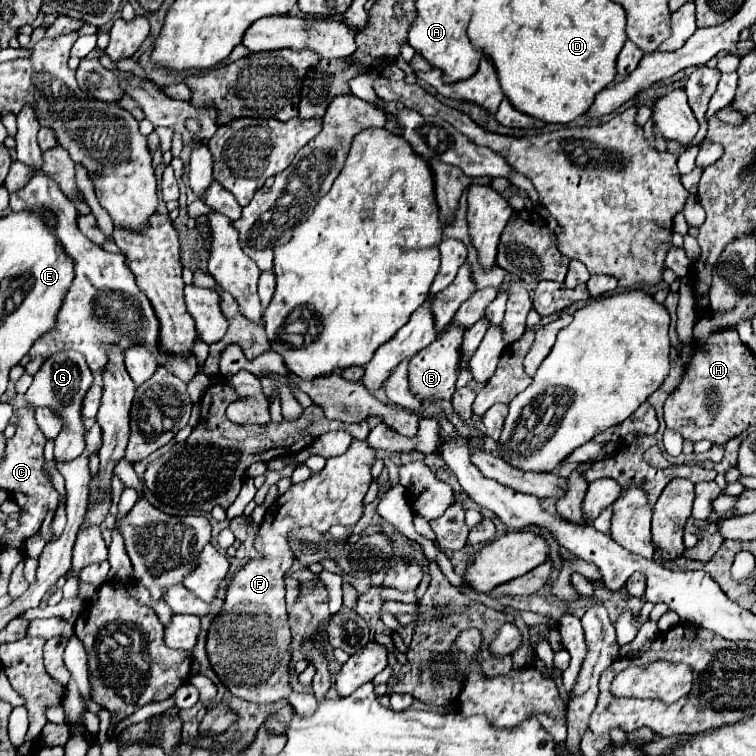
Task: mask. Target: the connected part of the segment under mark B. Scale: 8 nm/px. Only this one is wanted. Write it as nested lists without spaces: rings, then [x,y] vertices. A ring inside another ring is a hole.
[[[452,326],[452,330],[446,330],[430,346],[426,346],[416,356],[412,356],[410,370],[408,370],[408,380],[410,380],[410,390],[416,398],[428,400],[428,402],[450,400],[452,398],[452,394],[456,390],[456,378],[458,378],[462,334],[464,334],[464,330]]]

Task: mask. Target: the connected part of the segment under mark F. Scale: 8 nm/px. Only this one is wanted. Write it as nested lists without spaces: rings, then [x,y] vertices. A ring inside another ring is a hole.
[[[354,440],[342,456],[328,458],[326,468],[320,474],[312,474],[306,482],[290,486],[286,494],[266,510],[264,522],[260,524],[260,530],[254,538],[256,550],[262,554],[262,559],[250,560],[228,582],[224,606],[208,628],[206,636],[206,654],[210,666],[234,696],[256,704],[274,704],[290,696],[292,634],[288,628],[284,602],[284,574],[292,566],[294,554],[288,554],[288,530],[296,526],[312,526],[318,532],[326,532],[332,524],[354,526],[362,516],[362,500],[372,482],[372,462],[374,450],[368,448],[366,442]],[[230,610],[244,610],[242,616],[250,620],[230,622]],[[260,618],[264,622],[262,626],[258,626]]]

